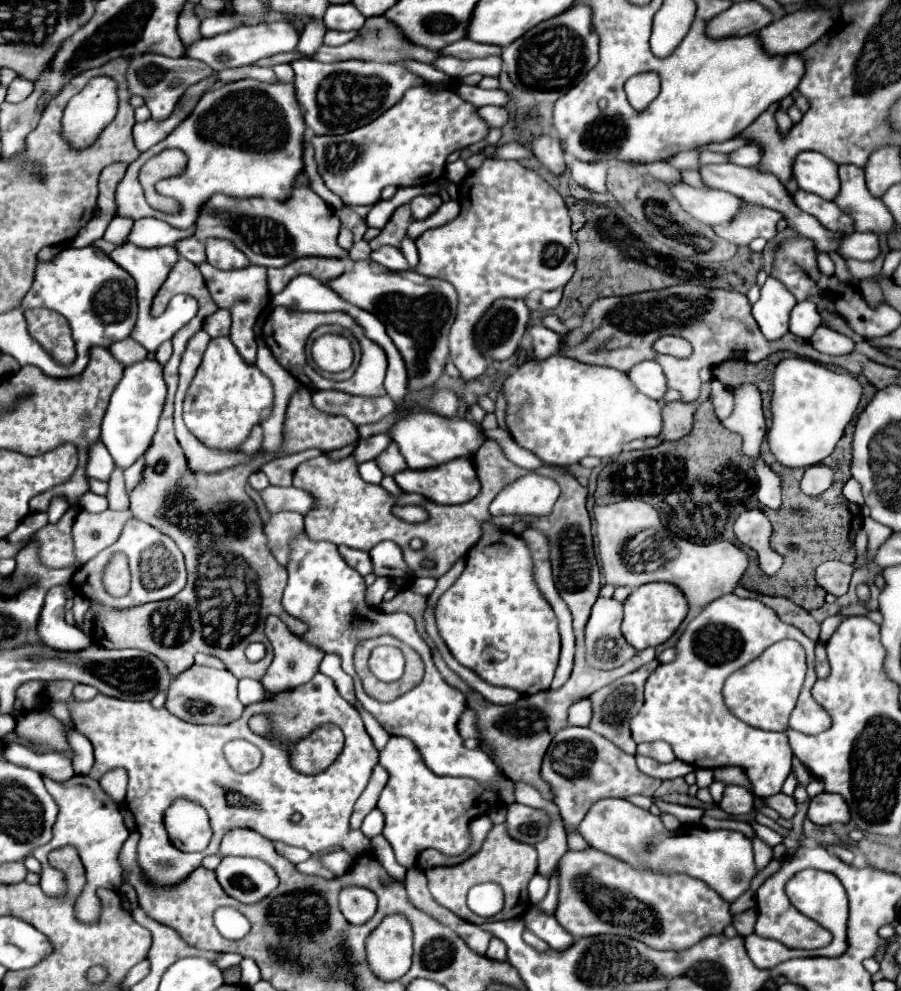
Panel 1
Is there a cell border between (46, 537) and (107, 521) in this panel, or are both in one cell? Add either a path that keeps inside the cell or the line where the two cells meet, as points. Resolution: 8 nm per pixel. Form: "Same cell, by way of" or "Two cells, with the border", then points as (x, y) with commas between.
Two cells, with the border (75, 566), (75, 556), (73, 555), (73, 538), (71, 533), (74, 520), (76, 519), (76, 516), (78, 516), (78, 512), (80, 512), (81, 510)

